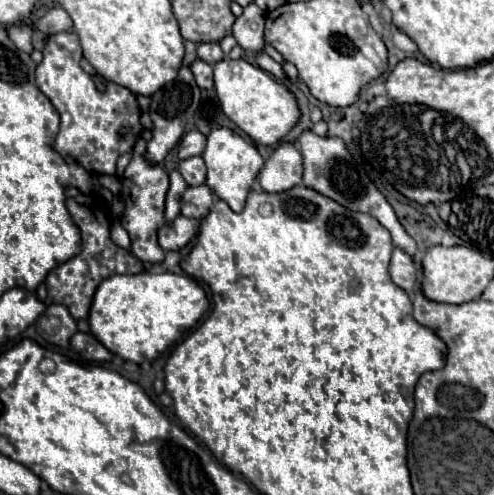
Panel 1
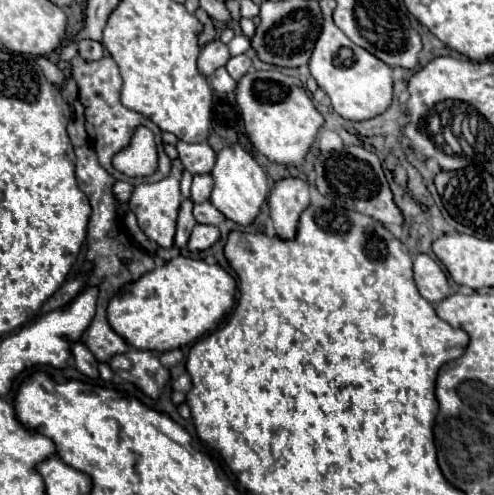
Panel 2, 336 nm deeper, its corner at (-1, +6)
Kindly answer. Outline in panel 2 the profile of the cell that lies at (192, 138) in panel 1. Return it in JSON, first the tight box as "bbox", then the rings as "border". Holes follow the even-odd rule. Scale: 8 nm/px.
{"bbox":[176,142,216,174],"border":[[[176,142],[178,158],[182,160],[184,168],[190,174],[202,174],[210,172],[214,162],[216,162],[216,152],[210,148],[208,142],[198,142],[198,144],[188,144],[188,142]]]}

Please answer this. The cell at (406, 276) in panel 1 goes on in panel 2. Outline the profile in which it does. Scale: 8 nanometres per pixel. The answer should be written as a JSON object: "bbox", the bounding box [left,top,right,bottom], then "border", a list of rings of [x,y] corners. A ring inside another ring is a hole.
{"bbox":[414,254,448,304],"border":[[[428,254],[414,256],[414,282],[418,286],[418,292],[430,304],[438,304],[442,298],[448,296],[446,274]]]}

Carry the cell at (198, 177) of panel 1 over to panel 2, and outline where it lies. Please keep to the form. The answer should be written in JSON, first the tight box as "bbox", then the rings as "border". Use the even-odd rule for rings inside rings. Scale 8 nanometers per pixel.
{"bbox":[192,174,212,202],"border":[[[194,174],[192,180],[192,202],[206,202],[212,192],[212,176],[210,174]]]}

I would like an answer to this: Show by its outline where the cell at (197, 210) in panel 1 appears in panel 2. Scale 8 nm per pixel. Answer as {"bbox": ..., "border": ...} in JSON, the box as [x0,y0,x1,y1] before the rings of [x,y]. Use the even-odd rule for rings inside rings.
{"bbox":[194,202,226,226],"border":[[[212,202],[194,204],[194,218],[196,218],[200,224],[214,224],[214,226],[218,226],[220,222],[226,220],[224,214],[214,208]]]}

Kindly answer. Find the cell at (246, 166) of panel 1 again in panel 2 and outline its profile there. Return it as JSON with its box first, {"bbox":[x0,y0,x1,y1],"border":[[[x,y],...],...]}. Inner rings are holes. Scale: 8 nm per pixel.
{"bbox":[210,144,268,226],"border":[[[230,144],[222,148],[216,154],[216,164],[212,168],[212,178],[214,178],[214,190],[210,196],[210,202],[230,220],[234,220],[240,226],[248,226],[256,214],[260,212],[260,206],[264,204],[268,196],[268,176],[260,168],[260,164],[240,146],[240,144]]]}

